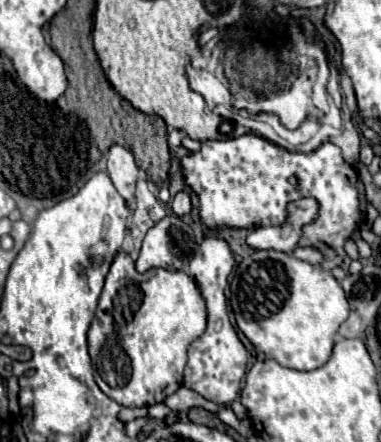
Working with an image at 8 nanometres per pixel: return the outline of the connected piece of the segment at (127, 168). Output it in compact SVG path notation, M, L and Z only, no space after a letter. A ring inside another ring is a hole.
M111 146L107 152L107 172L111 182L115 184L117 192L127 198L129 204L133 204L135 196L135 182L139 174L139 166L135 162L135 156L125 146Z

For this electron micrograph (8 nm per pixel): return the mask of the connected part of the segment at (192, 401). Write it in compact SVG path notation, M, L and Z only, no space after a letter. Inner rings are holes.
M181 386L181 388L177 390L177 394L169 396L169 398L165 400L165 404L167 404L173 412L189 412L189 410L195 408L195 406L201 406L201 408L207 408L207 410L211 410L211 412L217 412L217 406L215 406L213 402L205 400L203 396L199 396L197 392L189 390L189 388L185 388L185 386Z

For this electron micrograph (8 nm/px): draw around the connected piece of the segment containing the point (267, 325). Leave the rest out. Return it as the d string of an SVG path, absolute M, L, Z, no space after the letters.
M255 250L237 266L231 280L231 308L249 342L293 370L315 370L331 358L337 330L351 310L329 270L277 250Z

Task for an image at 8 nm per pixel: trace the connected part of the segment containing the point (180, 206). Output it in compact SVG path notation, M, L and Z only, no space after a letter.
M181 190L179 194L175 194L171 208L173 208L173 212L175 212L177 216L189 214L189 212L191 212L191 196L189 196L189 192L187 192L187 190Z

